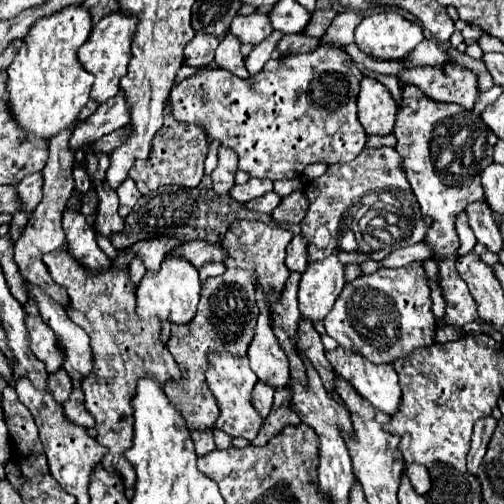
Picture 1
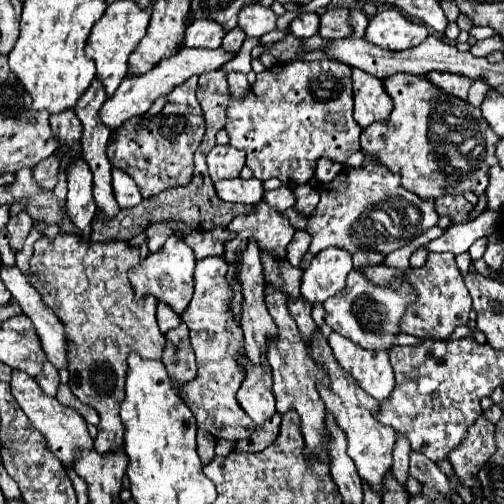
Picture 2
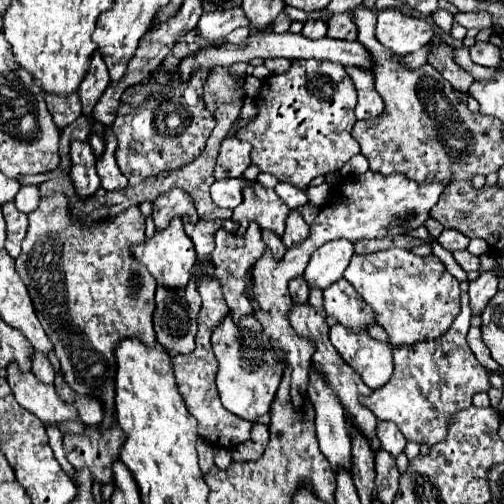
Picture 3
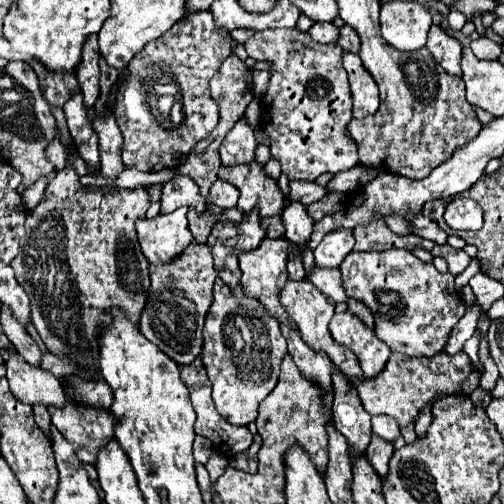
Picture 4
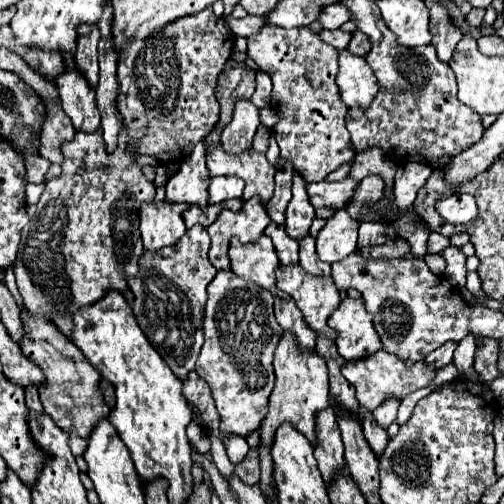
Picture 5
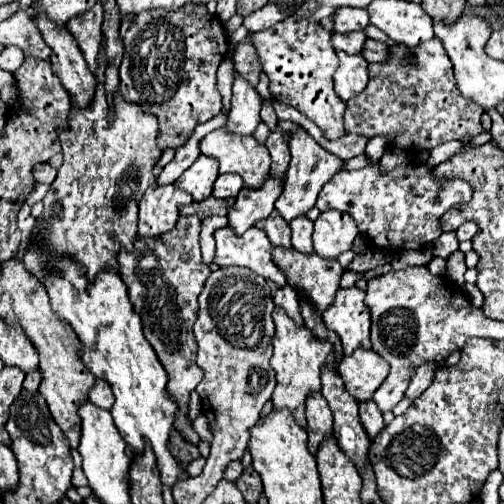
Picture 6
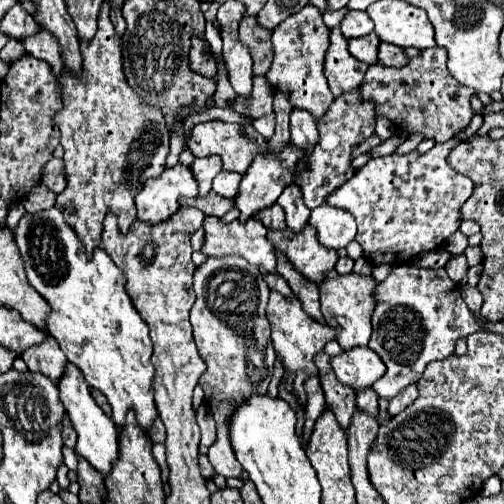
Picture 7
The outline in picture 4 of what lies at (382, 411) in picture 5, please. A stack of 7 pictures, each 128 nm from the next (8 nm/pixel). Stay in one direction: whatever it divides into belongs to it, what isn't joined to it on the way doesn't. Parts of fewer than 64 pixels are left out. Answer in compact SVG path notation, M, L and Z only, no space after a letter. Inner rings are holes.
M374 416L372 418L372 432L384 440L396 440L400 436L400 428L396 424L396 420L392 420L390 416Z

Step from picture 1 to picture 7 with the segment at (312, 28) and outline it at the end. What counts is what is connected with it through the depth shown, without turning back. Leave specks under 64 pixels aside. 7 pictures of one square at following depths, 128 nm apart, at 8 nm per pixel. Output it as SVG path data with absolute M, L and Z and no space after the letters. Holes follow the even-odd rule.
M380 42L380 48L378 48L378 64L382 64L382 66L404 66L404 64L408 64L408 58L394 44Z

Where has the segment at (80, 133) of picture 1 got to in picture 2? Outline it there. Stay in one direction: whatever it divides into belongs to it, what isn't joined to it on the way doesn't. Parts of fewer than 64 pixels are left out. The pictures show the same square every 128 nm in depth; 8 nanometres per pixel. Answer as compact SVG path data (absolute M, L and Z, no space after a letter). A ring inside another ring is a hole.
M182 48L176 56L170 56L166 60L162 60L160 64L156 64L156 68L152 68L150 72L138 76L138 78L124 78L122 84L118 86L116 94L110 96L104 106L100 108L100 120L110 128L116 130L120 128L124 122L142 116L158 96L168 94L172 88L176 88L178 84L182 84L184 80L188 80L190 76L200 76L204 72L212 72L218 70L224 62L228 62L232 58L230 52L226 52L224 48L216 48L216 50L204 50L204 48Z

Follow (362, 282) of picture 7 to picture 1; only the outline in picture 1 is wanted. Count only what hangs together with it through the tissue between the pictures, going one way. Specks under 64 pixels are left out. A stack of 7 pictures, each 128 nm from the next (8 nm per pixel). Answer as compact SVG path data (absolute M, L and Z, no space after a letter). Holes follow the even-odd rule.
M336 348L332 352L326 352L326 358L328 362L332 364L334 372L342 378L346 378L346 382L350 382L350 386L364 398L368 400L374 408L382 410L382 412L388 412L390 416L394 416L394 412L400 408L400 402L402 402L402 390L398 386L398 376L394 372L392 366L386 366L386 364L372 364L368 360L364 360L364 356L358 356L354 352L348 352L344 348Z

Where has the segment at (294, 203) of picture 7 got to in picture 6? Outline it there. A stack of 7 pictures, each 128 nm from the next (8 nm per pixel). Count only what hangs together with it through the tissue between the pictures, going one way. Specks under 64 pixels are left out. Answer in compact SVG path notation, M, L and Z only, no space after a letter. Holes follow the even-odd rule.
M298 216L296 220L292 220L290 228L292 228L292 246L298 252L314 254L314 248L312 248L312 228L314 228L314 224L306 216Z

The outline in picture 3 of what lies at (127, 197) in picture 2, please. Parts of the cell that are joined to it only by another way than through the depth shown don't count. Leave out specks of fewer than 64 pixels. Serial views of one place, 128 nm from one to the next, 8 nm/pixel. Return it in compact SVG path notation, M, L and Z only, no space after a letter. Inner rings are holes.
M106 128L106 150L104 154L98 158L98 176L102 180L102 188L116 192L116 190L124 190L128 186L126 176L120 172L116 160L114 160L114 150L116 150L116 138L112 134L112 128Z

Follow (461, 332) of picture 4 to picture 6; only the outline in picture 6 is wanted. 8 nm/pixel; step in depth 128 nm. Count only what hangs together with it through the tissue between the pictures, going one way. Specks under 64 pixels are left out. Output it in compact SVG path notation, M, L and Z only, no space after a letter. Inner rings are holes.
M428 362L428 364L420 364L420 370L416 370L416 374L412 376L412 382L406 390L406 396L410 398L418 398L430 384L432 384L432 376L434 370L440 366L440 362Z

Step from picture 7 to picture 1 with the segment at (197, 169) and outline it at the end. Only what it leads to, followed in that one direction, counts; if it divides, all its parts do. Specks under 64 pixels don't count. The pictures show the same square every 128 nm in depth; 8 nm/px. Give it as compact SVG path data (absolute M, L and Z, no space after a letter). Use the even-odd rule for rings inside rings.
M144 240L136 242L128 248L128 252L134 252L138 258L142 258L148 272L158 272L164 258L176 248L174 240Z

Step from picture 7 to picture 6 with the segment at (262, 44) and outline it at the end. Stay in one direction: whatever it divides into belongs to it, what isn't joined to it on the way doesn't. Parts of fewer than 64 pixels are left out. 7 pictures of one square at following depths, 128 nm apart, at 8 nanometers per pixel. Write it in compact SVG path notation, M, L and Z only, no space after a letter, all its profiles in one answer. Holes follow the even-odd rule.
M244 40L236 52L234 52L234 68L236 72L248 80L248 84L252 84L254 88L258 86L258 74L262 72L262 64L258 62L258 56L256 56L256 50L252 48L250 40Z

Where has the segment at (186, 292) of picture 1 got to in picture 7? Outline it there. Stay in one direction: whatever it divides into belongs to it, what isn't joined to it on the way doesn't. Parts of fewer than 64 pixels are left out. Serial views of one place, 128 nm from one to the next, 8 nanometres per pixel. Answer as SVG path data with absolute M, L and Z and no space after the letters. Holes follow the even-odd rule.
M176 164L174 168L166 168L162 176L148 180L138 192L138 220L144 224L160 224L162 220L168 220L168 216L180 208L178 200L182 196L196 198L198 186L190 168Z

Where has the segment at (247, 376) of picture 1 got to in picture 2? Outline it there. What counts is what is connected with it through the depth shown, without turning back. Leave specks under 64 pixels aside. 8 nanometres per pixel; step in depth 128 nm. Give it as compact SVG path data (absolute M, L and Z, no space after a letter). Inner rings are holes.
M222 256L204 258L196 262L194 298L192 298L192 304L186 308L182 320L190 328L190 342L192 342L192 348L196 350L198 376L194 382L186 384L180 390L180 396L194 412L198 428L210 432L214 438L226 438L226 440L238 442L252 436L256 426L236 400L236 392L244 382L244 368L240 368L240 362L238 362L238 358L244 356L244 340L228 308L232 292L226 282L226 270L228 266Z

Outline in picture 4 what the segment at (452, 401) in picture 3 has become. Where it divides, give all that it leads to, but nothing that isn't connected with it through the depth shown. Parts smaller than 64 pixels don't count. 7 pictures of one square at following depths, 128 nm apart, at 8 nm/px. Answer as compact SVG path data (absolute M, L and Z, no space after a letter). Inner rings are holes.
M474 258L472 260L472 264L462 272L462 274L458 274L458 276L455 277L455 288L457 291L462 290L462 287L466 286L468 284L468 280L474 276L478 272L478 260ZM444 350L438 352L432 358L418 356L410 358L404 354L392 352L386 368L372 380L360 380L356 384L358 396L366 408L368 414L372 416L392 416L398 426L414 426L418 422L420 410L430 404L434 396L454 396L462 394L462 384L472 372L472 362L464 350L456 354L446 354Z

